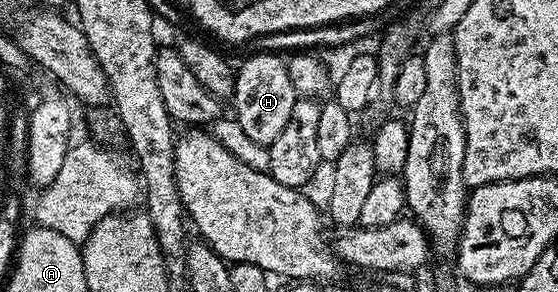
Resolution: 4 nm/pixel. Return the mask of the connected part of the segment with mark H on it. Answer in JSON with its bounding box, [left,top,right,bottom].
[232,54,300,148]

